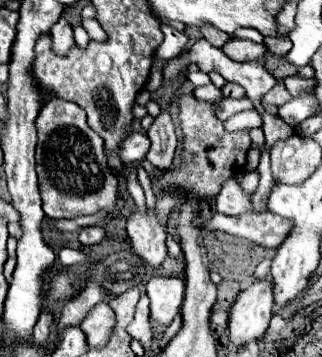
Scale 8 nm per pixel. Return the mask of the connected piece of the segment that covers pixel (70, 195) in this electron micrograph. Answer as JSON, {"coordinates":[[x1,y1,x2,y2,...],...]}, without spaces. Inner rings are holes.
{"coordinates":[[52,98,40,110,36,118,38,128,38,144,36,144,36,172,38,172,38,186,42,196,42,210,50,218,78,218,88,214,98,214,106,210,112,214,118,206,118,176,114,168,108,164,104,152,104,140,86,124,86,112,68,100]]}

